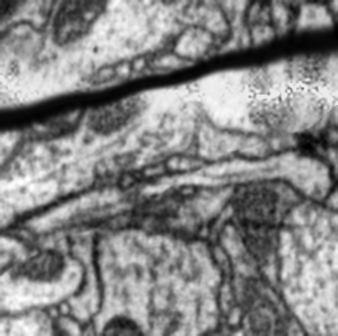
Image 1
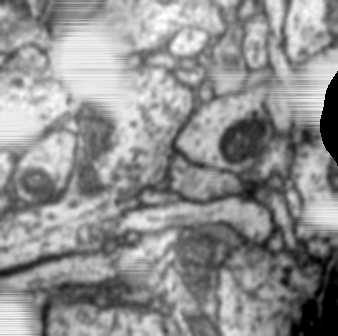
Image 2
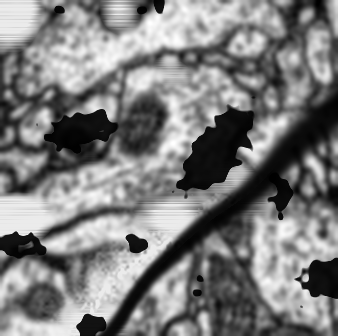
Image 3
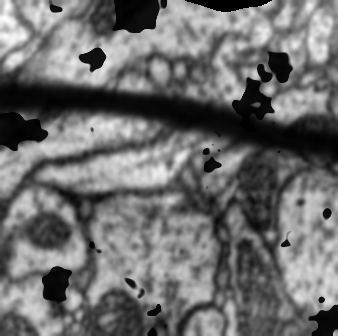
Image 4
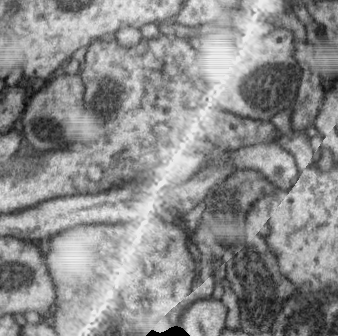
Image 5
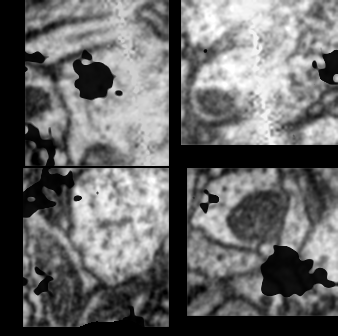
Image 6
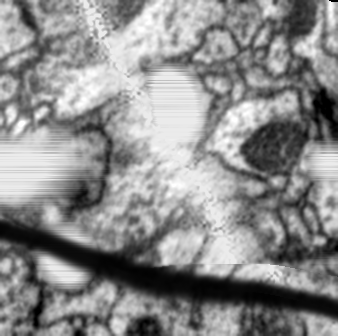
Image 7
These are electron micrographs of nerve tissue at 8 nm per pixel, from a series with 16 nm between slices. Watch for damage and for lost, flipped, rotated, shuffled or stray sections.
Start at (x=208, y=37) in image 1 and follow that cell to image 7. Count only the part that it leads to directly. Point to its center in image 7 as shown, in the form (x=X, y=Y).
(x=220, y=45)

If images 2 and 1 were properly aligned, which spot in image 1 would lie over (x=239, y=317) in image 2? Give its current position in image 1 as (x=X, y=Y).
(x=300, y=278)

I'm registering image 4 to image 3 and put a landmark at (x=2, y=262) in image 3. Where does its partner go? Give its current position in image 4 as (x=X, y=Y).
(x=13, y=189)

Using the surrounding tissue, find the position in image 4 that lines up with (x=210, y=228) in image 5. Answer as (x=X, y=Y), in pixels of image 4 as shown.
(x=241, y=208)

